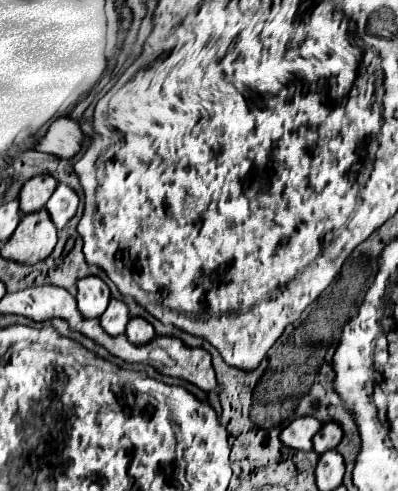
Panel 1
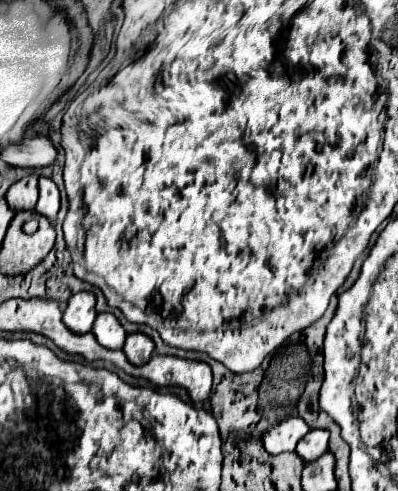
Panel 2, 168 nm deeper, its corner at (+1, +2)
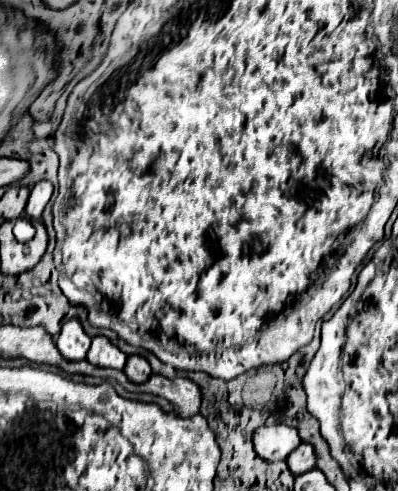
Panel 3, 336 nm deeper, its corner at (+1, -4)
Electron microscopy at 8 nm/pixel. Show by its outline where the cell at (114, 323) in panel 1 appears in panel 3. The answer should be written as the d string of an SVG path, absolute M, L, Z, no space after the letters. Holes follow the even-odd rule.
M104 336L92 338L92 346L88 350L88 362L98 366L98 368L116 368L124 370L126 364L126 354L120 352L116 346L108 342Z

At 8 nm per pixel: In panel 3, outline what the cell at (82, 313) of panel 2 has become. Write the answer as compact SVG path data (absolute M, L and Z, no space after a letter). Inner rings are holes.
M78 318L68 320L62 326L60 336L56 338L56 346L62 352L64 360L84 360L86 352L90 348L90 336L82 330Z

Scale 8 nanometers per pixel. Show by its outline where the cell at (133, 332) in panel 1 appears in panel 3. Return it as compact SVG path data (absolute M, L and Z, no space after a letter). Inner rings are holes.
M130 356L126 362L126 368L124 368L124 374L128 376L130 382L142 384L152 376L152 368L142 356Z

